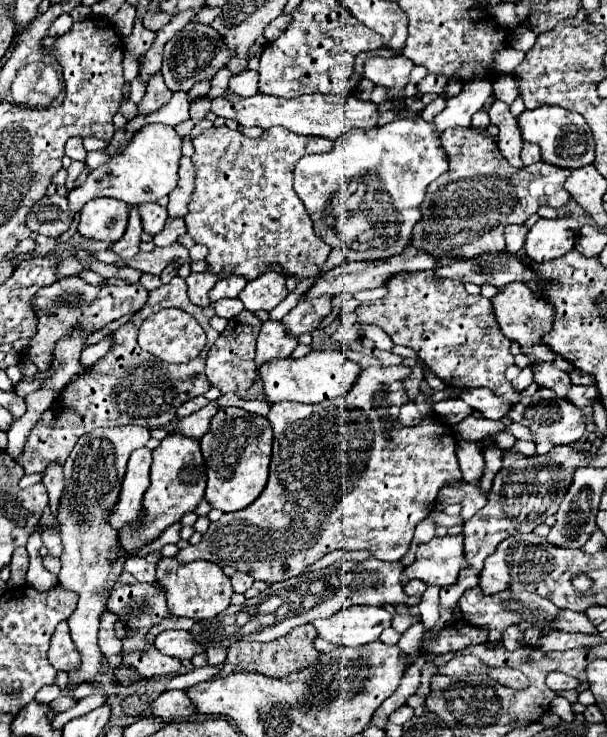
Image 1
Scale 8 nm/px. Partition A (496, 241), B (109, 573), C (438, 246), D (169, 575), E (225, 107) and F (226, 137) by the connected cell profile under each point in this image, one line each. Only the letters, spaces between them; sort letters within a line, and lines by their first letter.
A C
B
D
E
F

